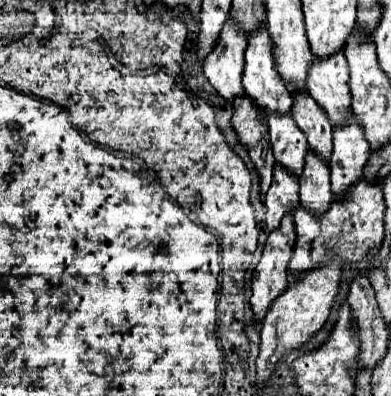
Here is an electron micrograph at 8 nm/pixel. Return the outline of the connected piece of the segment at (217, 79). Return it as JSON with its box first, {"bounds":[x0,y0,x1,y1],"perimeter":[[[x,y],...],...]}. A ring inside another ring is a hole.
{"bounds":[204,17,248,103],"perimeter":[[[228,17],[218,49],[204,61],[204,75],[220,97],[232,103],[236,97],[244,97],[242,73],[244,73],[244,51],[248,39],[238,31],[238,25]]]}

